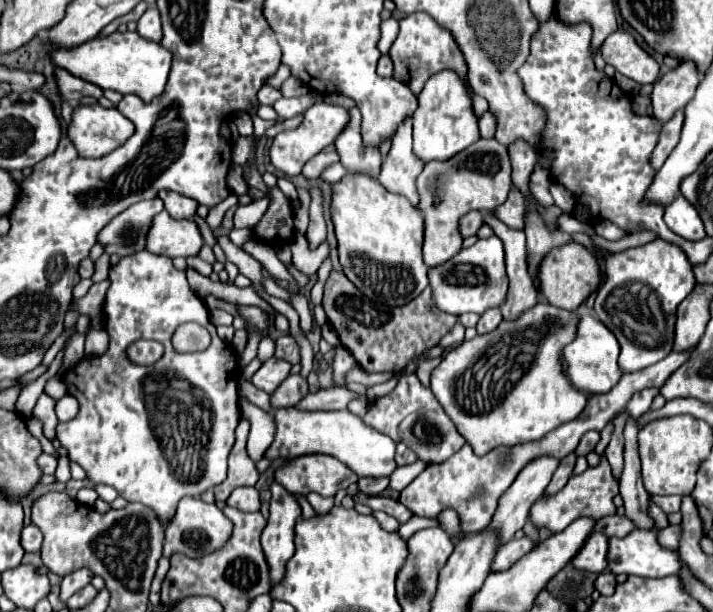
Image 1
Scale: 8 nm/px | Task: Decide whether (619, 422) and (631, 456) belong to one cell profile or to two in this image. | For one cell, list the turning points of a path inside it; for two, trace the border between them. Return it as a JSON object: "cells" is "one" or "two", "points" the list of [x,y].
{"cells":"two","points":[[618,480],[621,478],[624,467],[624,428],[625,425],[629,422],[630,418]]}

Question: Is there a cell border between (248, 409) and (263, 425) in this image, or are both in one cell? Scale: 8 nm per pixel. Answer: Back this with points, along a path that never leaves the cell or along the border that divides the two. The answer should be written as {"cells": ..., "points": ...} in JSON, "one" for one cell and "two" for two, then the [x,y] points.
{"cells":"one","points":[[256,417]]}

